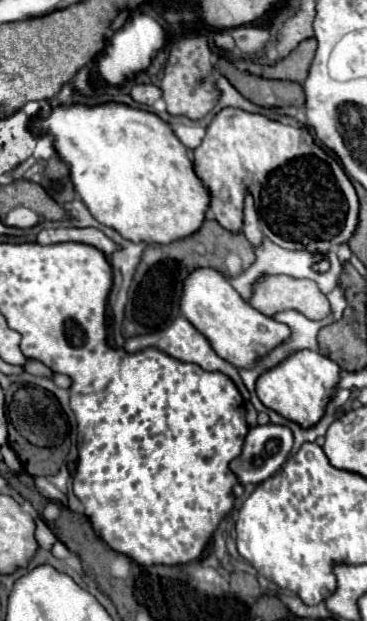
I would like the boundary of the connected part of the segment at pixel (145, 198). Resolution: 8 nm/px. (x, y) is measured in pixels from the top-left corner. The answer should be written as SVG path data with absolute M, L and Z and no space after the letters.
M100 103L100 105L58 105L58 107L52 107L48 111L48 115L42 115L40 111L36 115L30 117L30 125L28 129L34 133L34 135L50 135L54 141L54 151L56 155L70 167L70 181L74 185L74 191L80 195L80 199L84 201L84 205L88 207L88 211L92 213L92 217L96 221L100 221L102 225L108 225L112 229L116 229L124 239L128 241L134 241L134 243L172 243L176 239L182 239L182 237L188 237L192 233L198 231L198 227L202 227L204 223L204 213L206 209L210 207L210 203L206 203L206 187L202 185L202 181L194 175L194 169L192 169L192 161L190 161L190 155L188 155L188 149L172 135L172 131L168 129L168 125L154 113L150 111L144 111L144 109L134 109L134 107L128 107L124 103Z

